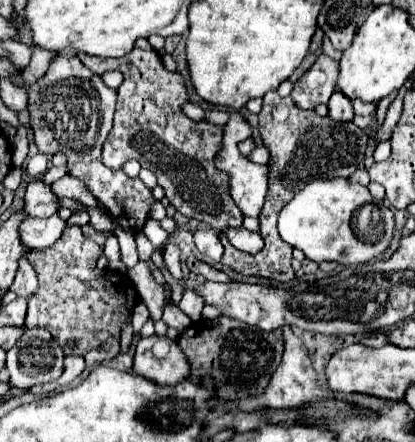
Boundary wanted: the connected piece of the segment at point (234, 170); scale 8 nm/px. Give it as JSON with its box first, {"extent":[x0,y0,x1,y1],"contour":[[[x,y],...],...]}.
{"extent":[214,112,268,216],"contour":[[[232,112],[230,120],[224,126],[226,134],[222,134],[222,150],[218,152],[218,158],[214,160],[214,164],[218,166],[218,170],[230,174],[230,196],[236,202],[236,206],[242,210],[244,216],[258,216],[268,192],[268,168],[260,166],[260,164],[252,164],[250,160],[246,160],[246,156],[242,156],[238,152],[238,143],[252,135],[252,130],[248,126],[248,122],[242,118],[240,112]]]}

